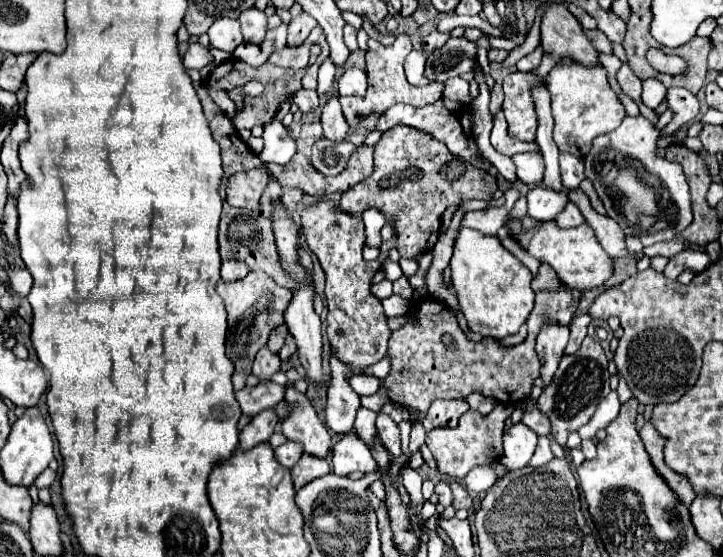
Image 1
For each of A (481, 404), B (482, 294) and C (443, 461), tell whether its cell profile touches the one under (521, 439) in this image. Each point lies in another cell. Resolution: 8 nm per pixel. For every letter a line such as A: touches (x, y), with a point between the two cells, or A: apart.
A: apart
B: apart
C: touches (502, 446)

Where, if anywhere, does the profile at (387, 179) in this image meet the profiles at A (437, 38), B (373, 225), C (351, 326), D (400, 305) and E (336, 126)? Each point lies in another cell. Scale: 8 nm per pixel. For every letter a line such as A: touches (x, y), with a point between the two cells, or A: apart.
A: apart
B: touches (377, 210)
C: touches (346, 213)
D: apart
E: apart

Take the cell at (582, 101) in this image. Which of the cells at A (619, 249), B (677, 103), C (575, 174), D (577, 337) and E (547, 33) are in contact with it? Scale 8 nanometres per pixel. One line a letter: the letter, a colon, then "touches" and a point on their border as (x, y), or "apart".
A: apart
B: apart
C: touches (572, 154)
D: apart
E: touches (574, 63)

